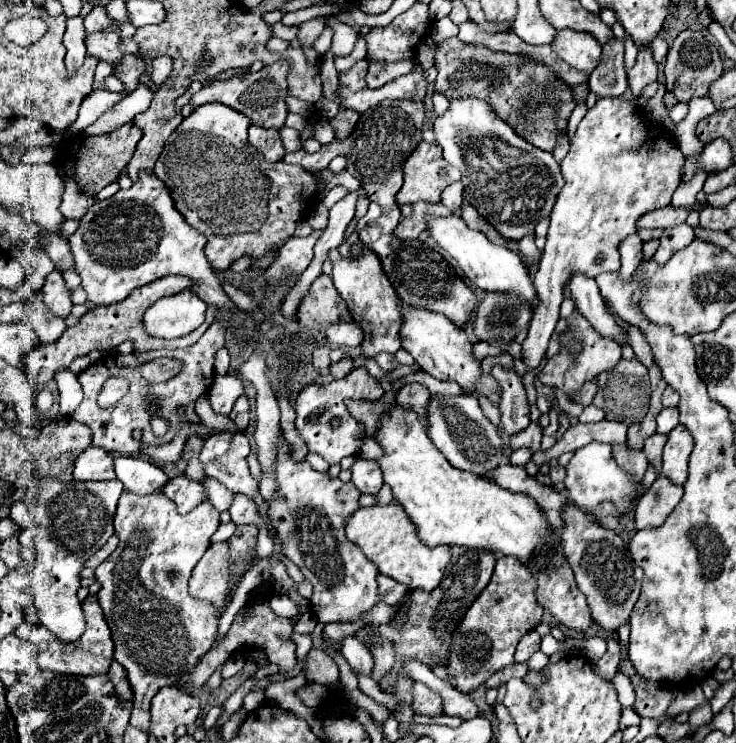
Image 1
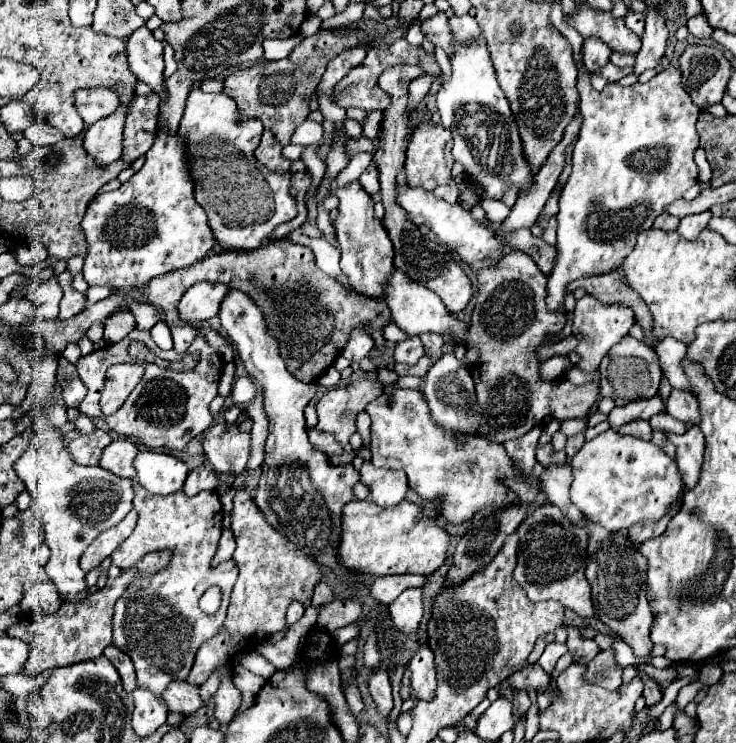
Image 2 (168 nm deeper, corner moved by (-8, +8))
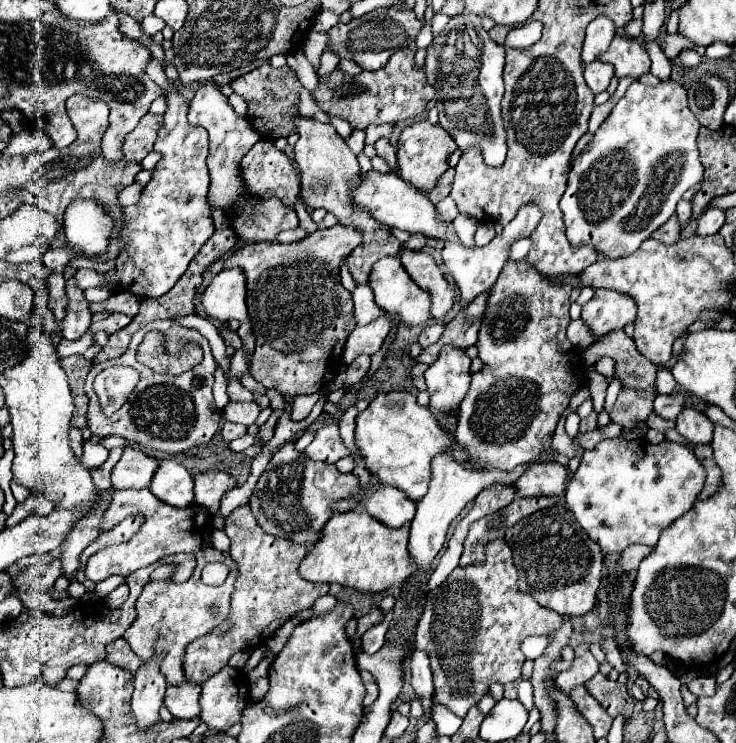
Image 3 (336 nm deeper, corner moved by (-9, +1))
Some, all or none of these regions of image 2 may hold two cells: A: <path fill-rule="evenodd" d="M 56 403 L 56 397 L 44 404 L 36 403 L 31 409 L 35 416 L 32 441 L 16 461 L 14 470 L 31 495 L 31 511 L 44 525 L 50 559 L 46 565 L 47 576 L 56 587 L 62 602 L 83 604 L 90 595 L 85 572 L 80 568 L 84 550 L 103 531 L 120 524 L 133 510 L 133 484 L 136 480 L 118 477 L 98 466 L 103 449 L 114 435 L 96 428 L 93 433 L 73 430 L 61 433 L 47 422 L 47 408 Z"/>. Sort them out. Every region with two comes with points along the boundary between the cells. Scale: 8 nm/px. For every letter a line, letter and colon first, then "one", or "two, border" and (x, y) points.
A: two, border (62, 433), (61, 442), (75, 462), (83, 465), (97, 466)

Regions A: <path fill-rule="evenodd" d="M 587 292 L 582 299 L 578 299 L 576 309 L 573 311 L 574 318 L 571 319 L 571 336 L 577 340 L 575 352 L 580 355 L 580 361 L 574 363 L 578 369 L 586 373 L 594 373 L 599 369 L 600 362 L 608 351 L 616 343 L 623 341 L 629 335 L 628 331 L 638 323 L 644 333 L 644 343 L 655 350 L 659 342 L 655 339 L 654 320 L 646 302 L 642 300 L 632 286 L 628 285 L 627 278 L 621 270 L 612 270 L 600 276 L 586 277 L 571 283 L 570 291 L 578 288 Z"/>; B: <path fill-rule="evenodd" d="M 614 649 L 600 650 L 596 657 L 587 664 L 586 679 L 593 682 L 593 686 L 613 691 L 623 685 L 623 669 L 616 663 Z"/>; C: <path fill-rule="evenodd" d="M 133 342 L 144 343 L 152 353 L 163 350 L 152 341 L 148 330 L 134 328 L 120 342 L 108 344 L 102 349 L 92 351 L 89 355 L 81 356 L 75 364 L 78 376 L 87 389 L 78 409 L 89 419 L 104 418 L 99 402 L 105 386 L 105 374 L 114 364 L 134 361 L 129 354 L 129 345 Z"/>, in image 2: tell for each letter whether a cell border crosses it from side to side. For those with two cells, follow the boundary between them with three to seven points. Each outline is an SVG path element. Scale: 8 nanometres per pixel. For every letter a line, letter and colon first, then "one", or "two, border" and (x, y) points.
A: two, border (586, 294), (606, 304), (617, 303), (627, 306), (634, 314), (635, 321)
B: one
C: one

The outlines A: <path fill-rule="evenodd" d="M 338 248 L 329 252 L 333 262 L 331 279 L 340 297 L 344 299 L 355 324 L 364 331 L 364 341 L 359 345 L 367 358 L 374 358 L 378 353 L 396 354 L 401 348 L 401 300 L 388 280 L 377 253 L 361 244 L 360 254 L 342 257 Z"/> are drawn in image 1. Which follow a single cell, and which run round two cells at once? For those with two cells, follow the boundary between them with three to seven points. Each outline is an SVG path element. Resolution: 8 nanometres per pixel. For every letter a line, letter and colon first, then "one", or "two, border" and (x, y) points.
A: one

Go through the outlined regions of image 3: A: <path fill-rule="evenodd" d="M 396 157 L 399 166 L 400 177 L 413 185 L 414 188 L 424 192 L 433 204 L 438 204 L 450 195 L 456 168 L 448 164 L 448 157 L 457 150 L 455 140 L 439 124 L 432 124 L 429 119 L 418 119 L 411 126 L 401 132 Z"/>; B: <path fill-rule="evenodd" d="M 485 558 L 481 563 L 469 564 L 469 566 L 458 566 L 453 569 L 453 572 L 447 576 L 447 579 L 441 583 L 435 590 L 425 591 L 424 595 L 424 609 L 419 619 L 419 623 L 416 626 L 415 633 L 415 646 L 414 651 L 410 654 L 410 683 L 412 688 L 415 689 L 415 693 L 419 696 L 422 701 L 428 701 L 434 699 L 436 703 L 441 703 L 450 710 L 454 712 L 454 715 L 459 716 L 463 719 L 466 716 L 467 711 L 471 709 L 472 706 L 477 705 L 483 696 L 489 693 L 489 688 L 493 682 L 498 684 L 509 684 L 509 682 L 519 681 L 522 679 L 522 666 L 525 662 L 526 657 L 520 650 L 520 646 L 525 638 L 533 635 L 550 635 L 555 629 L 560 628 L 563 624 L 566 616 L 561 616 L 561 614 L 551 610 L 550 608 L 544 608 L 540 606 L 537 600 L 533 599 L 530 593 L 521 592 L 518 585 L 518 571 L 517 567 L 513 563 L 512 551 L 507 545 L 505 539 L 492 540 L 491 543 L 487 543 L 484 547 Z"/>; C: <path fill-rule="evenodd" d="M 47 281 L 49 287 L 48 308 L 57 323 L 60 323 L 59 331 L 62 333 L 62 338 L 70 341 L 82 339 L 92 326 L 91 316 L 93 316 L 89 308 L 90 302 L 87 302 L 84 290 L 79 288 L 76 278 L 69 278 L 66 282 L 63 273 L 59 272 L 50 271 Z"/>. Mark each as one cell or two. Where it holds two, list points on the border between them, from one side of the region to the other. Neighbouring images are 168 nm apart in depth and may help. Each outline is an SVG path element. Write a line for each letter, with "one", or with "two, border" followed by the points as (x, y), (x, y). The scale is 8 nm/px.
A: two, border (449, 166), (433, 186), (424, 192)
B: two, border (414, 649), (422, 649), (428, 655), (433, 681), (433, 697)
C: two, border (66, 282), (67, 307), (60, 323)

